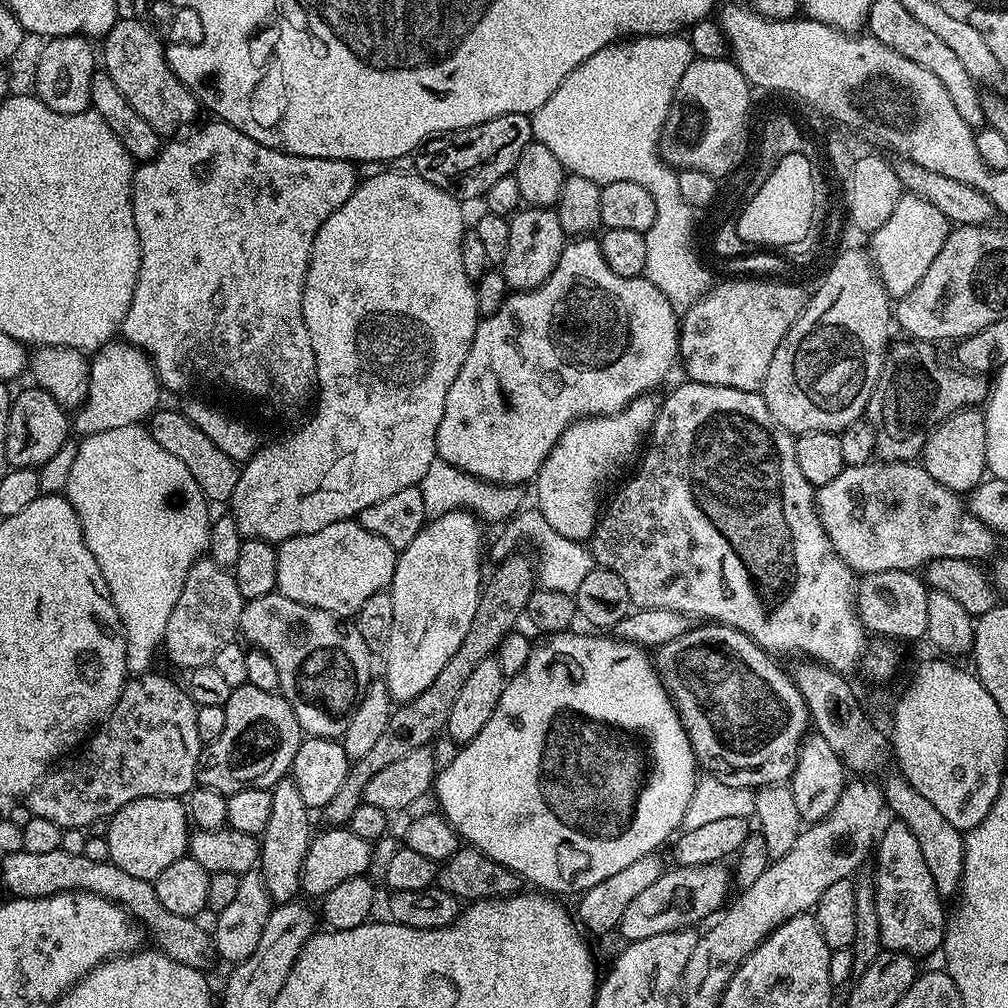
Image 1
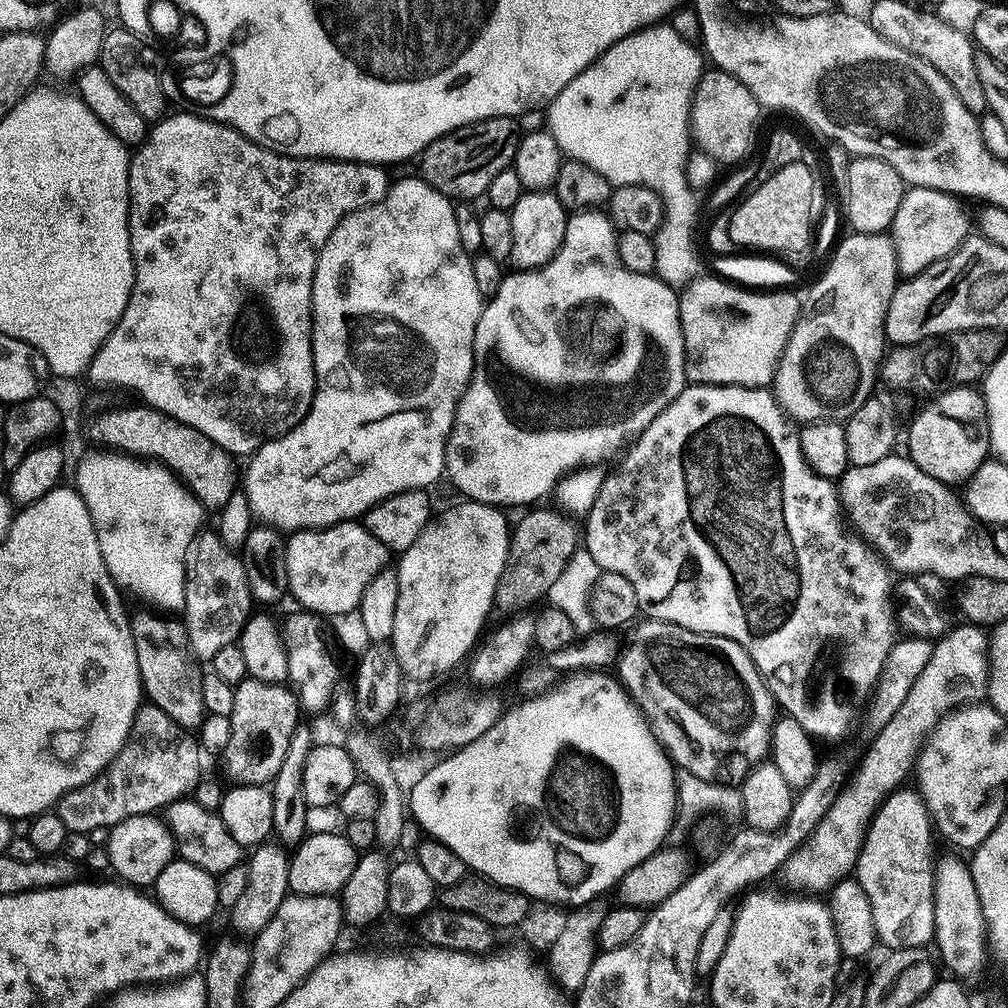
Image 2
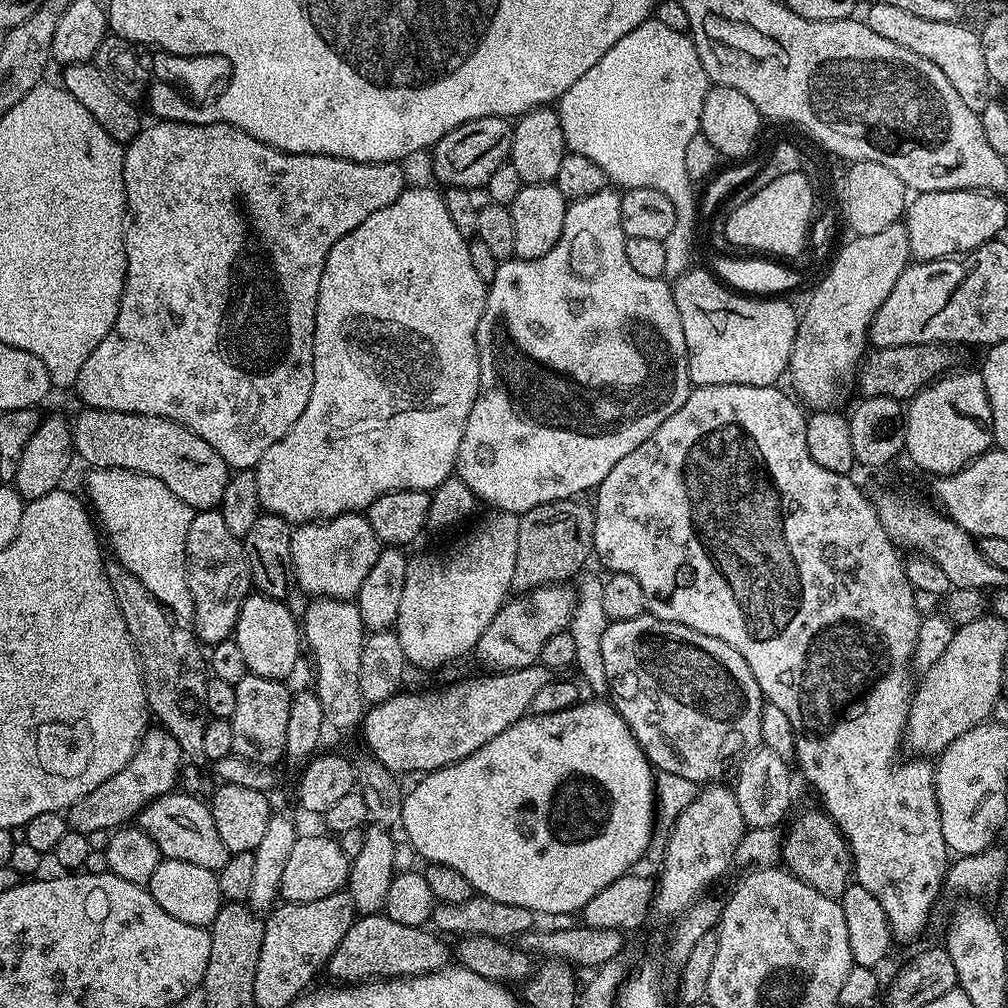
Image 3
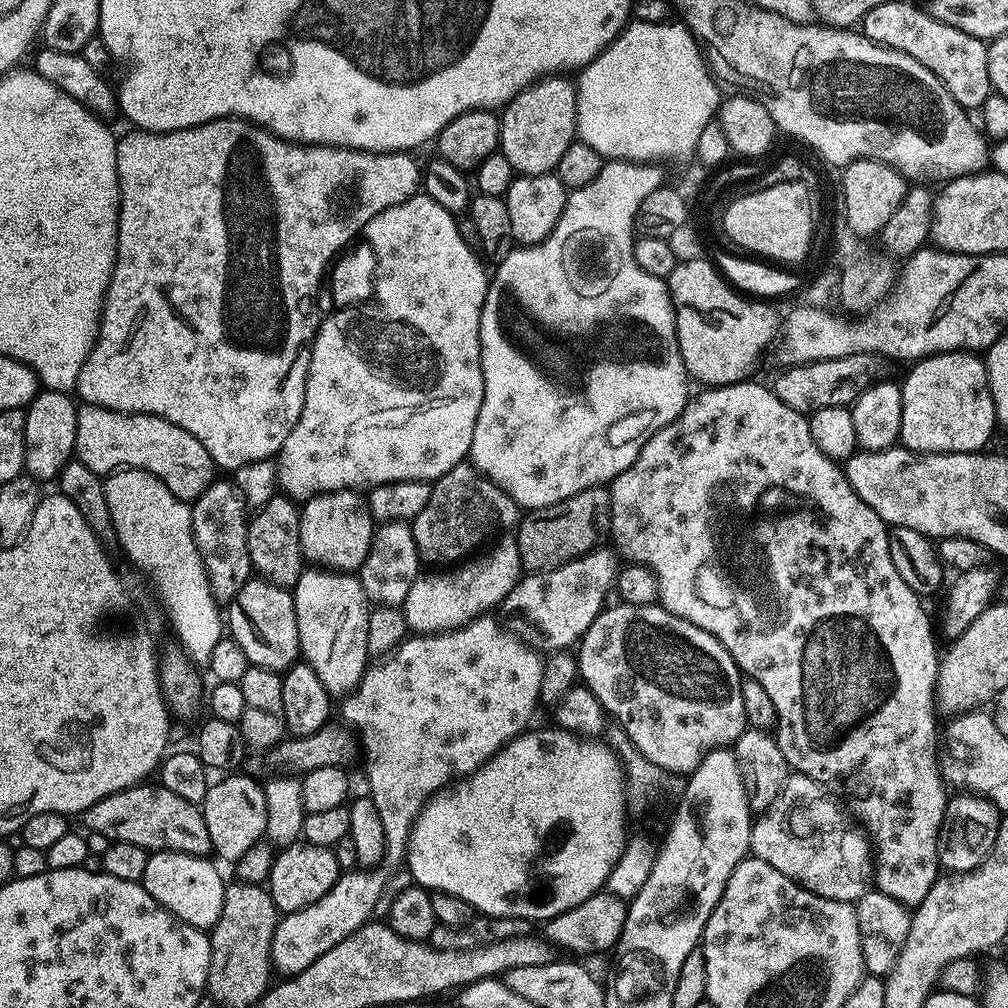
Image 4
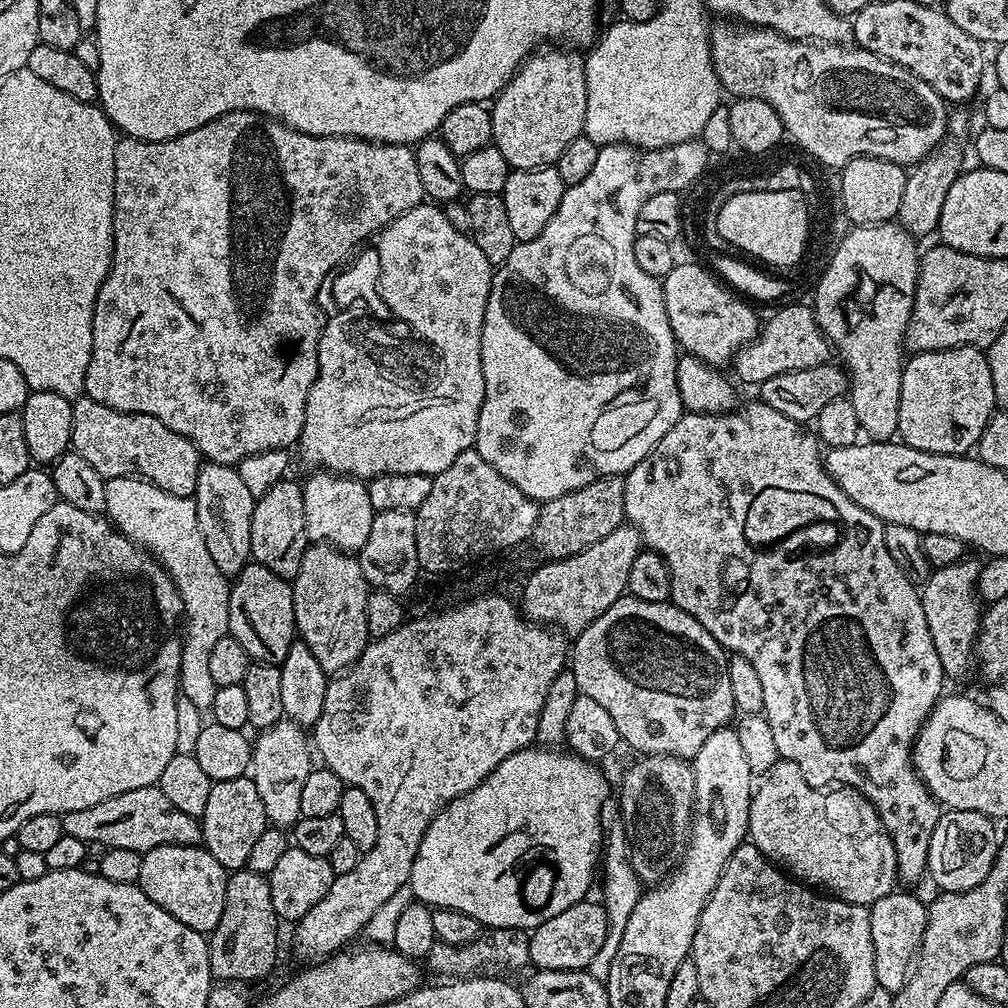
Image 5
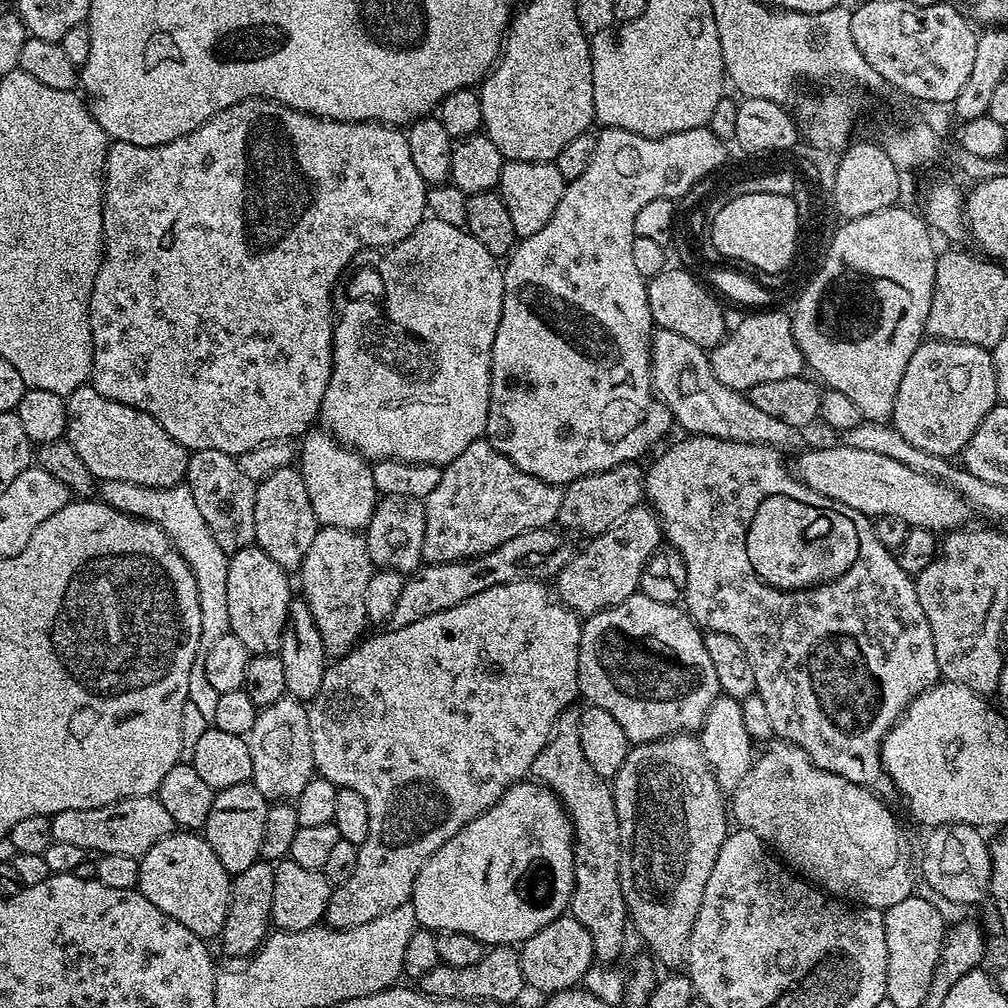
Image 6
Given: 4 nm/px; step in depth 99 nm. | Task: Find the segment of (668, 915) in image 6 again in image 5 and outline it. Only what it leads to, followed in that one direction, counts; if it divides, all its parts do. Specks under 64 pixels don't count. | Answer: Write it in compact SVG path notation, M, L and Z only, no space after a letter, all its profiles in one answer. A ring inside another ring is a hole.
M641 755L637 760L640 761L629 766L620 784L620 812L624 815L624 832L632 839L630 865L641 882L652 886L663 880L684 859L688 833L692 830L692 807L696 801L694 774L691 763L679 756Z

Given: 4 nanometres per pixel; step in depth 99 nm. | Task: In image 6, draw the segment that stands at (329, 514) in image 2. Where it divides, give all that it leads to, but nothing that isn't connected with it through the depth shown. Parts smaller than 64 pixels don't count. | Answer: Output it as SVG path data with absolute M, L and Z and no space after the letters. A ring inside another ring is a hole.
M428 216L413 232L416 236L408 244L391 245L381 255L383 258L381 261L379 260L377 267L382 273L382 279L388 280L389 312L392 312L393 319L400 320L400 324L404 324L404 328L412 328L412 332L416 332L416 336L424 336L424 340L432 340L432 344L420 344L420 340L416 340L416 344L409 344L404 348L404 352L412 356L412 368L408 368L408 376L412 376L412 380L424 380L424 376L432 376L432 372L424 372L424 368L440 368L440 372L436 372L436 380L432 380L432 384L428 384L428 392L420 392L420 396L400 396L400 392L396 392L396 376L392 376L392 372L388 372L388 368L364 368L364 372L360 372L360 368L356 368L356 372L348 372L348 368L340 368L340 372L332 372L328 391L333 397L335 395L345 396L348 400L326 398L320 403L318 420L337 443L344 444L352 451L360 453L369 462L404 460L408 464L439 464L443 466L454 458L458 458L458 454L462 454L462 450L466 450L466 446L470 446L470 442L481 439L486 433L486 418L490 402L490 358L492 357L494 334L502 312L504 270L501 261L492 256L490 250L486 250L486 246L482 246L482 242L478 242L478 238L474 238L464 228L450 226L446 222Z

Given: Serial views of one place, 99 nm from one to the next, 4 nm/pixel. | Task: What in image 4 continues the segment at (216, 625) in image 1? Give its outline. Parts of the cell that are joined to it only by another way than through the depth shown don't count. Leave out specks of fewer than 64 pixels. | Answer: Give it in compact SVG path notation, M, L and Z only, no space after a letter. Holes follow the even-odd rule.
M223 478L217 479L199 498L191 505L192 510L192 537L196 539L196 549L200 552L204 564L204 573L208 576L208 586L217 605L227 606L233 598L246 586L248 580L253 579L254 573L250 554L248 553L248 520L244 501L237 495L235 483L228 484Z

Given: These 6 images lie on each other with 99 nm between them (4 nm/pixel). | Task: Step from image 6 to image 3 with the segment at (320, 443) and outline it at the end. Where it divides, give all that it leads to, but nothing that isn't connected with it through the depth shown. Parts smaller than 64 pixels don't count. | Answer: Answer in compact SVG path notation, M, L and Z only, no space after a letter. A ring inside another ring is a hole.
M346 512L323 522L299 525L292 533L295 583L312 598L329 596L335 600L347 600L355 597L381 550L382 545L364 514Z

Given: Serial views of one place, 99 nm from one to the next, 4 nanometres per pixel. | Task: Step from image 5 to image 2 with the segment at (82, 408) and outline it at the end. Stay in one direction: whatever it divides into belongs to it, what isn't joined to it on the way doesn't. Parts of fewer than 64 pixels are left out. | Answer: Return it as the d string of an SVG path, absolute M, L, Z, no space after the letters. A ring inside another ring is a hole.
M139 406L140 408L116 408L113 412L104 413L98 420L92 424L92 438L90 440L96 446L109 446L111 449L119 452L127 452L129 455L147 458L156 461L169 468L182 483L195 494L197 500L204 505L205 509L218 510L230 502L230 498L238 490L238 468L236 472L237 461L232 453L222 450L206 434L194 430L194 426L186 426L166 414L162 414L157 408Z

